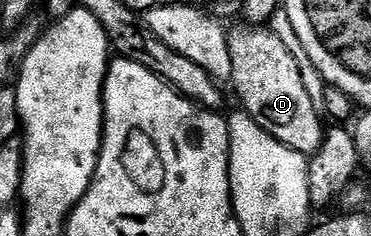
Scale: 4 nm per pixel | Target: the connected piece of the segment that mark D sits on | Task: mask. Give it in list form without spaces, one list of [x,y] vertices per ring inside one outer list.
[[[246,22],[228,29],[227,45],[230,52],[231,86],[241,95],[242,109],[247,111],[262,129],[306,156],[320,148],[325,131],[317,102],[309,97],[297,62],[286,49],[281,38],[267,26],[252,26]]]

